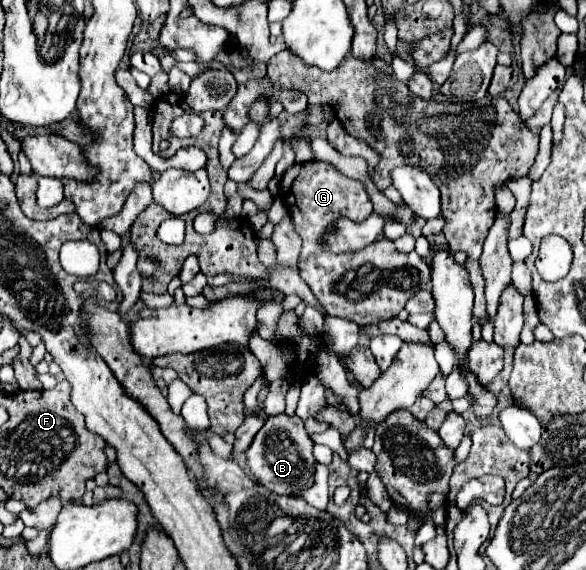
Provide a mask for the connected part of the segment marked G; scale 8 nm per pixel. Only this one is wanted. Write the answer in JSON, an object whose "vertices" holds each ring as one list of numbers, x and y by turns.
{"vertices":[[318,159,294,163,290,169,286,169,286,173,280,179,278,195,284,201,284,205,287,205,295,230,304,241,302,255,298,261,308,259,312,253,326,251,324,237,336,231,334,221,338,221,340,217,360,223,366,219,366,215,372,213,372,201,366,193,366,187,360,181,340,173,332,163]]}

